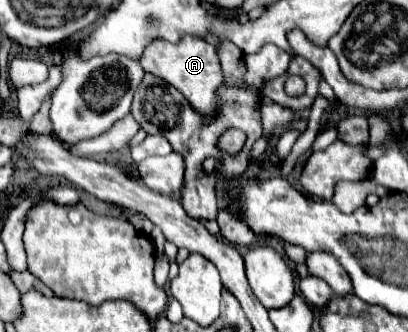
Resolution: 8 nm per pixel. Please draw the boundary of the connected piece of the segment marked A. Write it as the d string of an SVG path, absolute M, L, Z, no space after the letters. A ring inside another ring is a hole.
M184 35L184 39L180 39L180 43L152 39L152 43L144 49L144 55L140 57L140 65L144 67L146 73L160 75L164 81L168 81L172 87L176 87L190 101L190 105L204 117L204 121L210 121L216 115L216 111L218 111L216 89L224 81L216 45L212 45L204 39L192 39L192 35Z

